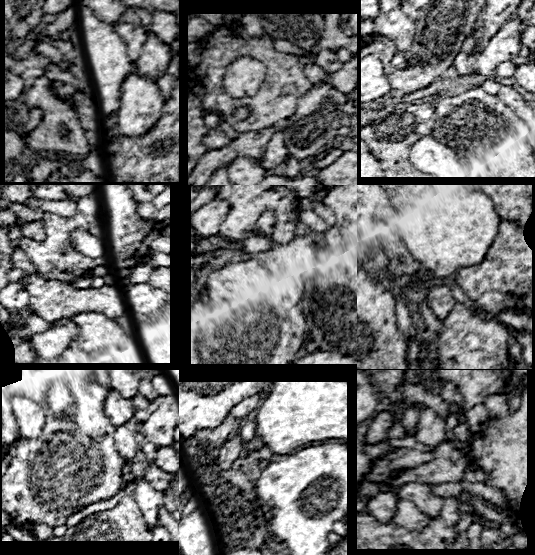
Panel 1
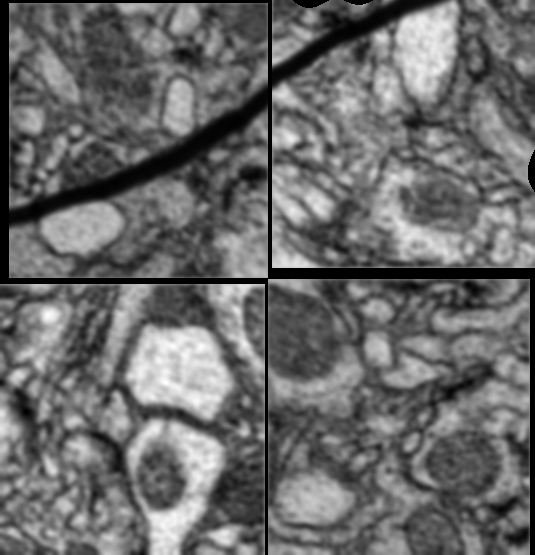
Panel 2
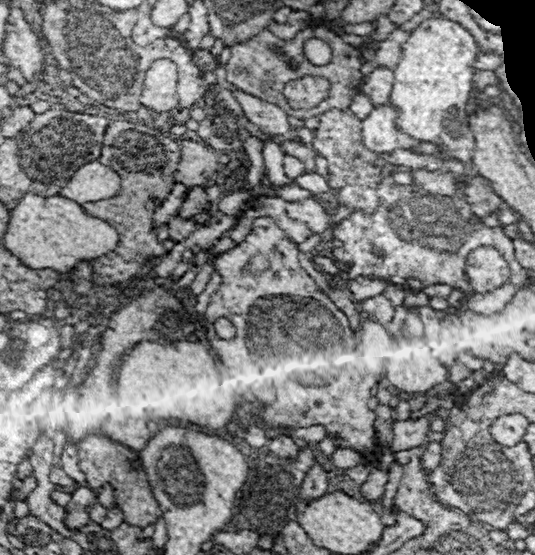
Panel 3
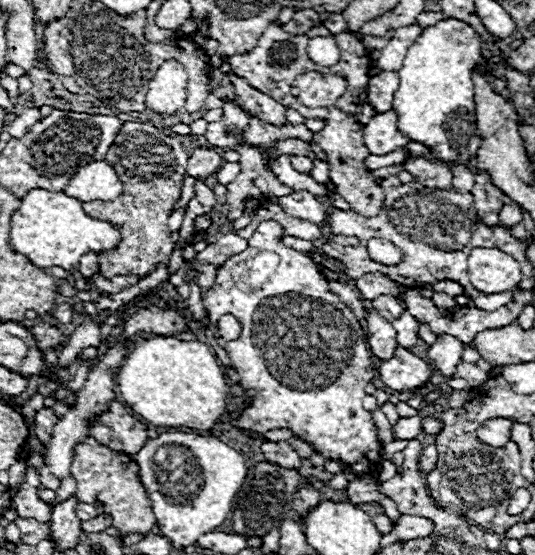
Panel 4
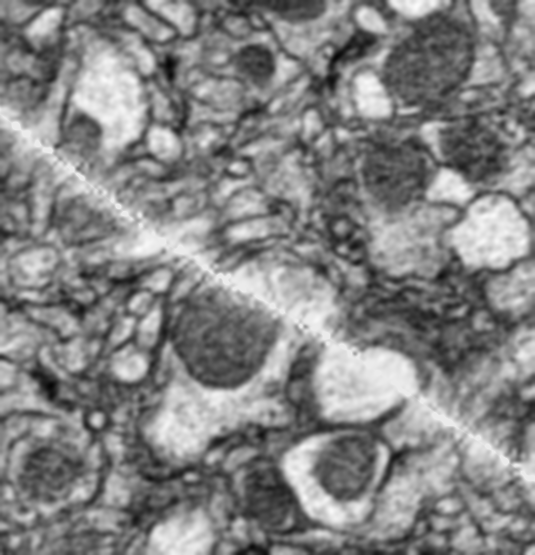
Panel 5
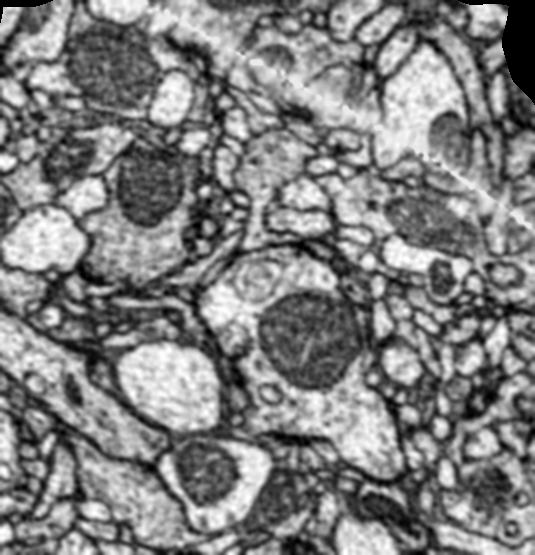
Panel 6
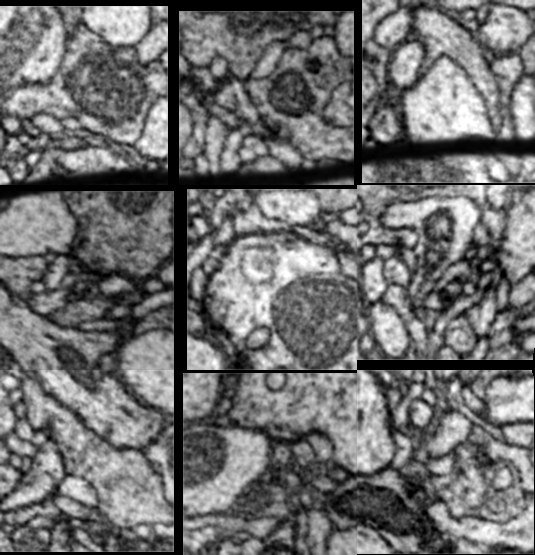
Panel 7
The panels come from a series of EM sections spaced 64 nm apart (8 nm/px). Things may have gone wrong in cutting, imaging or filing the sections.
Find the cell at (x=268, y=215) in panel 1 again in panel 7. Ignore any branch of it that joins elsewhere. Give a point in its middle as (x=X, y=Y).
(x=320, y=326)

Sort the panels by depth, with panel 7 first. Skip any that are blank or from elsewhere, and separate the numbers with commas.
7, 6, 5, 4, 3, 2, 1

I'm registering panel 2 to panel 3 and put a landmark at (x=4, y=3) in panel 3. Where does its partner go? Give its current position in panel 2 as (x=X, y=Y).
(x=24, y=14)

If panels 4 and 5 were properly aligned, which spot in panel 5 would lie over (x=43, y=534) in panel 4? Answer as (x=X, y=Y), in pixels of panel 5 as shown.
(x=485, y=530)

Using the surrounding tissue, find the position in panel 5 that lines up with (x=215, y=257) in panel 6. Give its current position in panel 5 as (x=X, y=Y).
(x=334, y=257)

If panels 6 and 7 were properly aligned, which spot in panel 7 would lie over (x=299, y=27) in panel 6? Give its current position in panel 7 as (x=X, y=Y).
(x=311, y=45)

